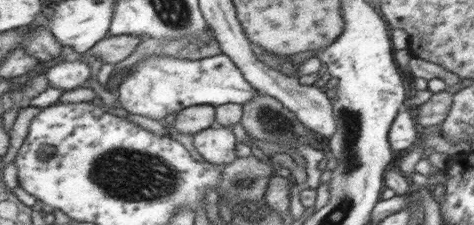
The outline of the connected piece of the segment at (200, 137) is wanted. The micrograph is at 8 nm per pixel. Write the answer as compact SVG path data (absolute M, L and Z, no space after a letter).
M215 126L192 135L193 148L205 162L213 165L230 163L235 157L234 146L238 141L228 127Z

